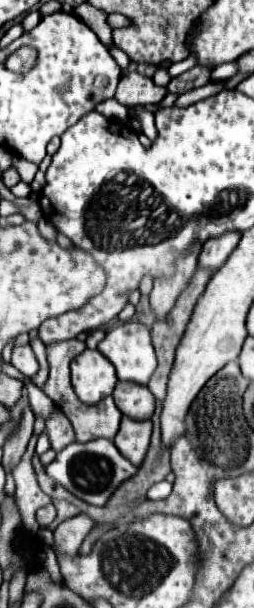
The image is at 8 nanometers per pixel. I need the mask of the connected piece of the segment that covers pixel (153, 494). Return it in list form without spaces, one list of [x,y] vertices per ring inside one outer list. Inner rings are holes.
[[[160,481],[160,483],[156,483],[156,485],[150,487],[148,499],[152,499],[152,501],[156,501],[156,499],[166,499],[166,497],[170,495],[170,491],[172,491],[172,485],[170,485],[168,481]]]

